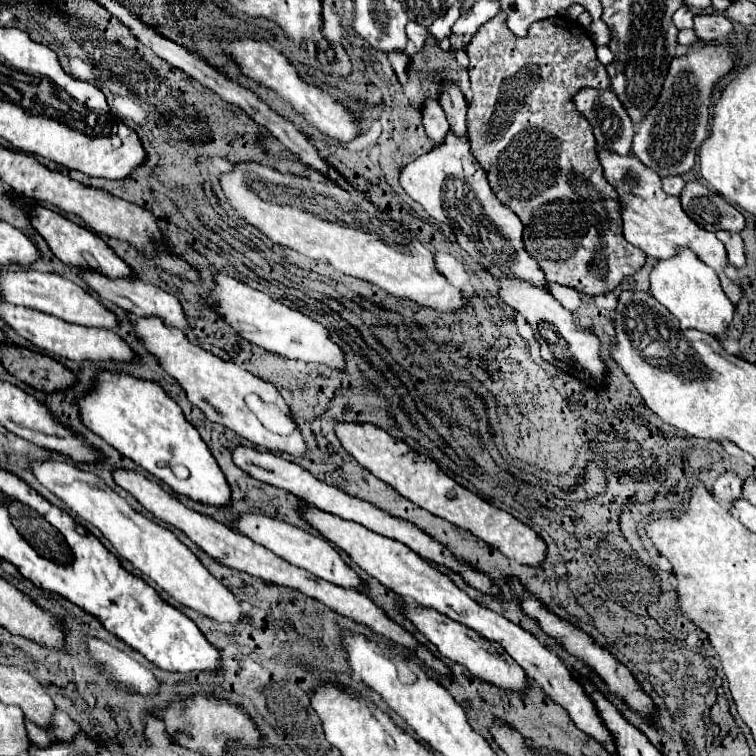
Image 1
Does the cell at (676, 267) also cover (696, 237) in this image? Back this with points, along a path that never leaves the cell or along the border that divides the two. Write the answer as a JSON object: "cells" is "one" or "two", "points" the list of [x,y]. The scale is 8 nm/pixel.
{"cells":"two","points":[[656,261],[674,258],[678,254],[678,249],[692,250],[692,253],[701,262],[715,270],[724,293],[729,297],[734,307]]}

